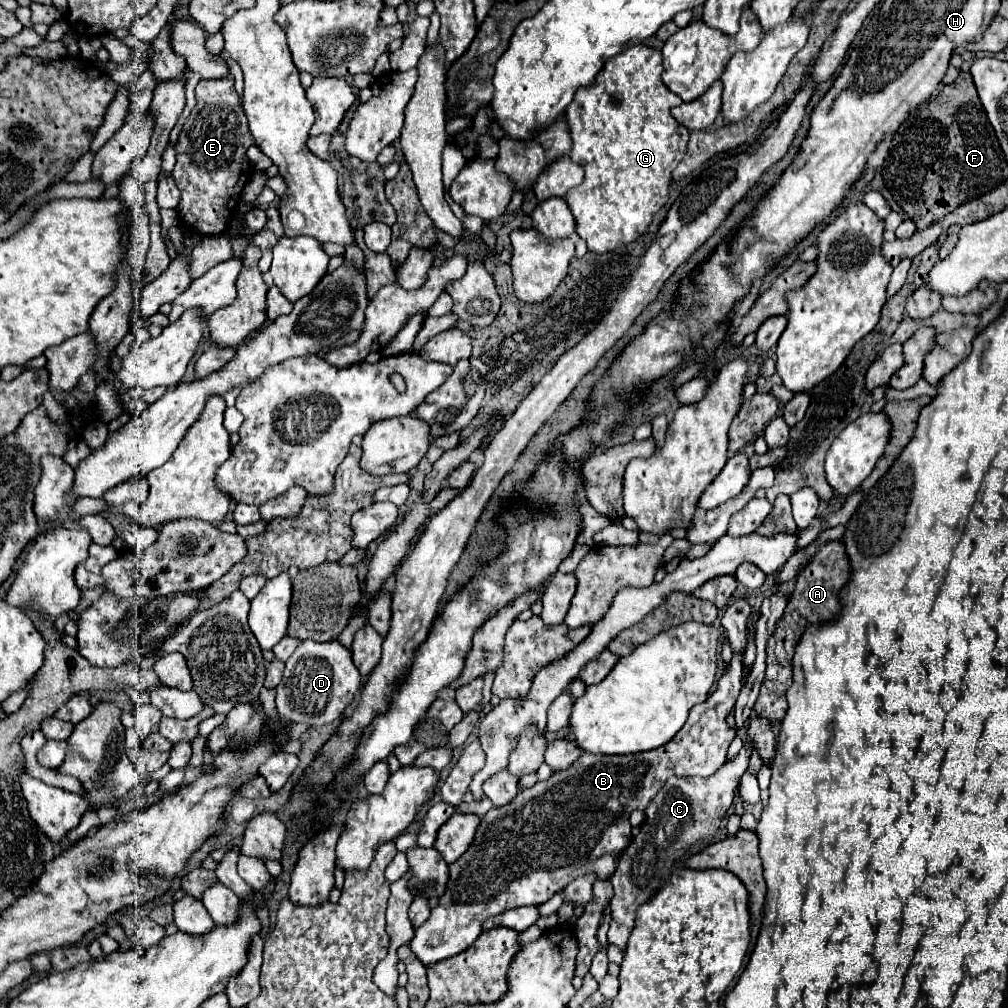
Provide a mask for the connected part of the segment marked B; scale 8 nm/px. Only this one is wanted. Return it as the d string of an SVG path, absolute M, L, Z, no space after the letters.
M734 654L730 668L718 680L716 690L708 696L706 702L690 710L688 722L684 728L666 744L650 752L630 754L630 756L604 756L604 754L582 754L570 768L554 772L548 780L536 782L532 788L520 790L514 802L506 806L492 808L482 816L476 838L462 858L452 862L450 876L446 882L446 892L438 900L438 906L432 908L430 918L416 930L410 948L424 966L452 958L474 944L482 932L484 920L490 916L502 914L504 910L544 904L552 894L562 892L568 882L584 874L596 874L602 880L608 880L616 870L616 856L630 844L630 812L644 810L652 802L654 794L664 786L668 776L712 776L724 762L730 742L736 736L736 730L726 724L726 716L732 712L738 692L742 688L742 662L740 654Z

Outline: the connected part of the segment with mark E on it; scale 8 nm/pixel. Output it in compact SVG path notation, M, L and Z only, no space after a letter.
M234 78L200 80L196 86L196 106L174 144L176 166L172 178L182 192L178 212L188 232L214 236L226 230L228 220L236 214L242 188L252 176L252 166L246 158L246 150L252 144L248 120L234 90Z

